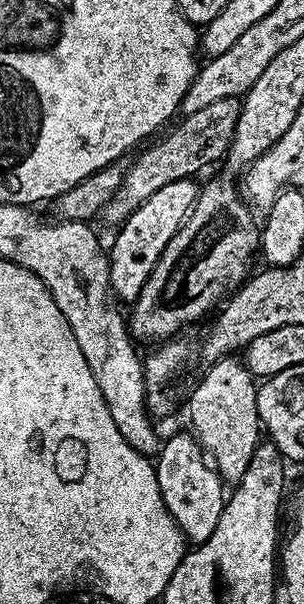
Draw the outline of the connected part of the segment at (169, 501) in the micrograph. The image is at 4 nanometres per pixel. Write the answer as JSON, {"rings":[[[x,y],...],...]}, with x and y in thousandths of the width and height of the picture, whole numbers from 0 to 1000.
{"rings":[[[632,715],[582,717],[559,730],[546,728],[513,752],[510,775],[523,793],[523,813],[536,820],[536,833],[563,853],[563,859],[576,859],[576,866],[592,873],[612,897],[651,904],[681,892],[694,892],[694,879],[707,879],[707,866],[720,866],[720,853],[740,843],[747,810],[730,798],[724,783],[681,762],[661,735],[648,732],[648,725],[635,722]]]}

